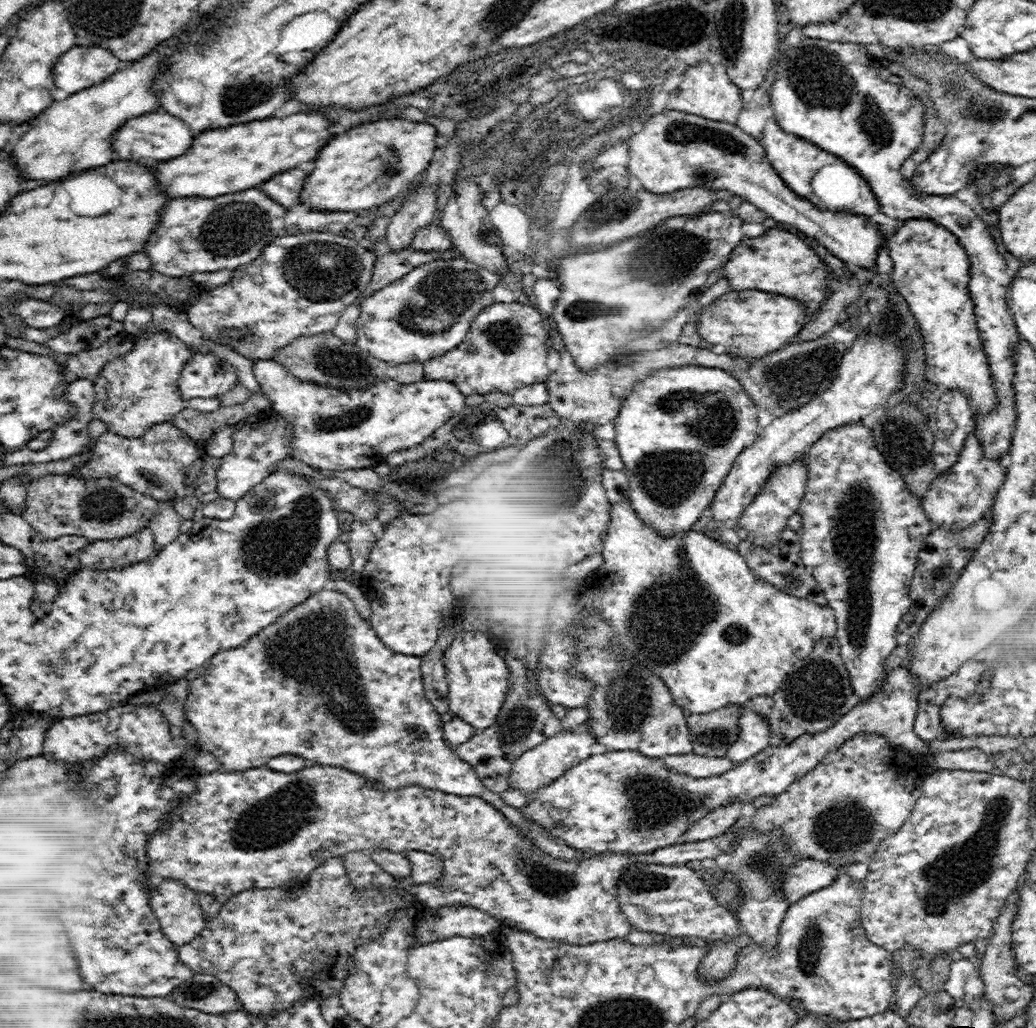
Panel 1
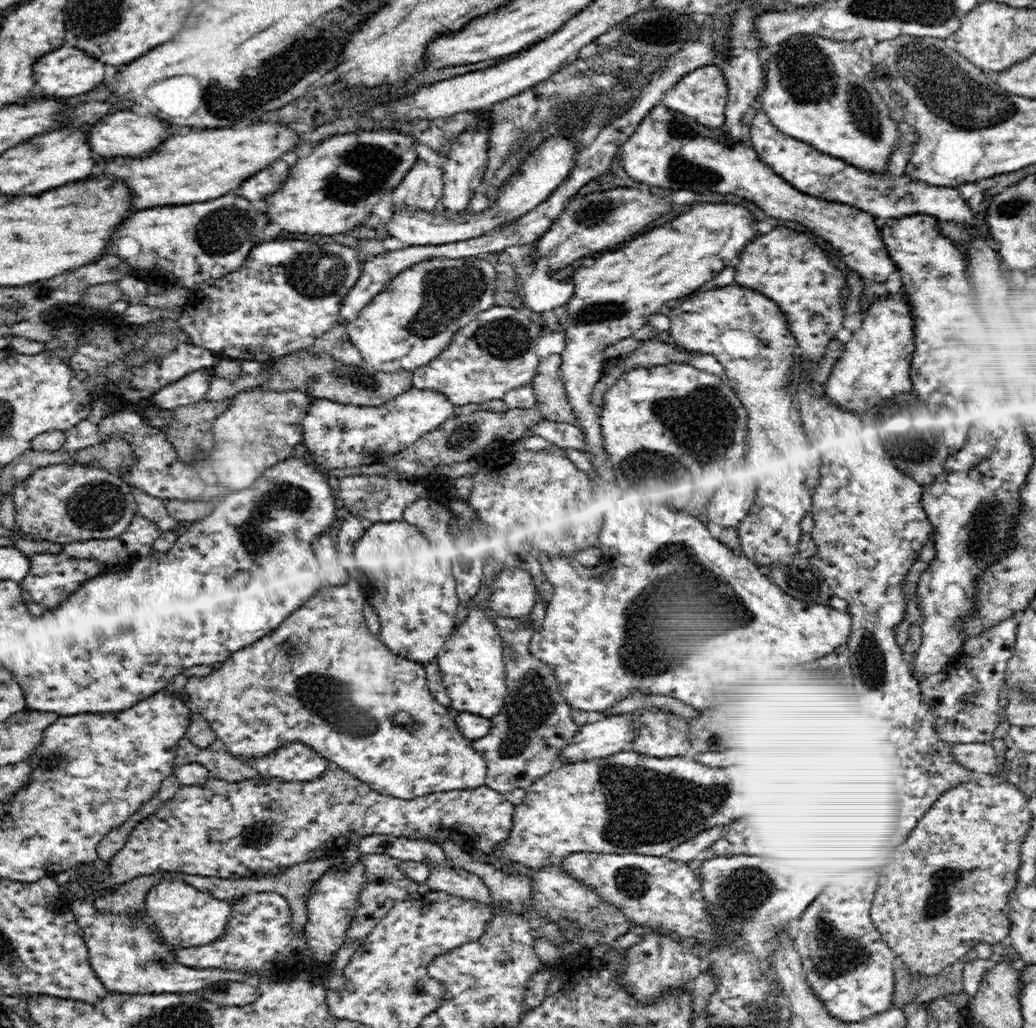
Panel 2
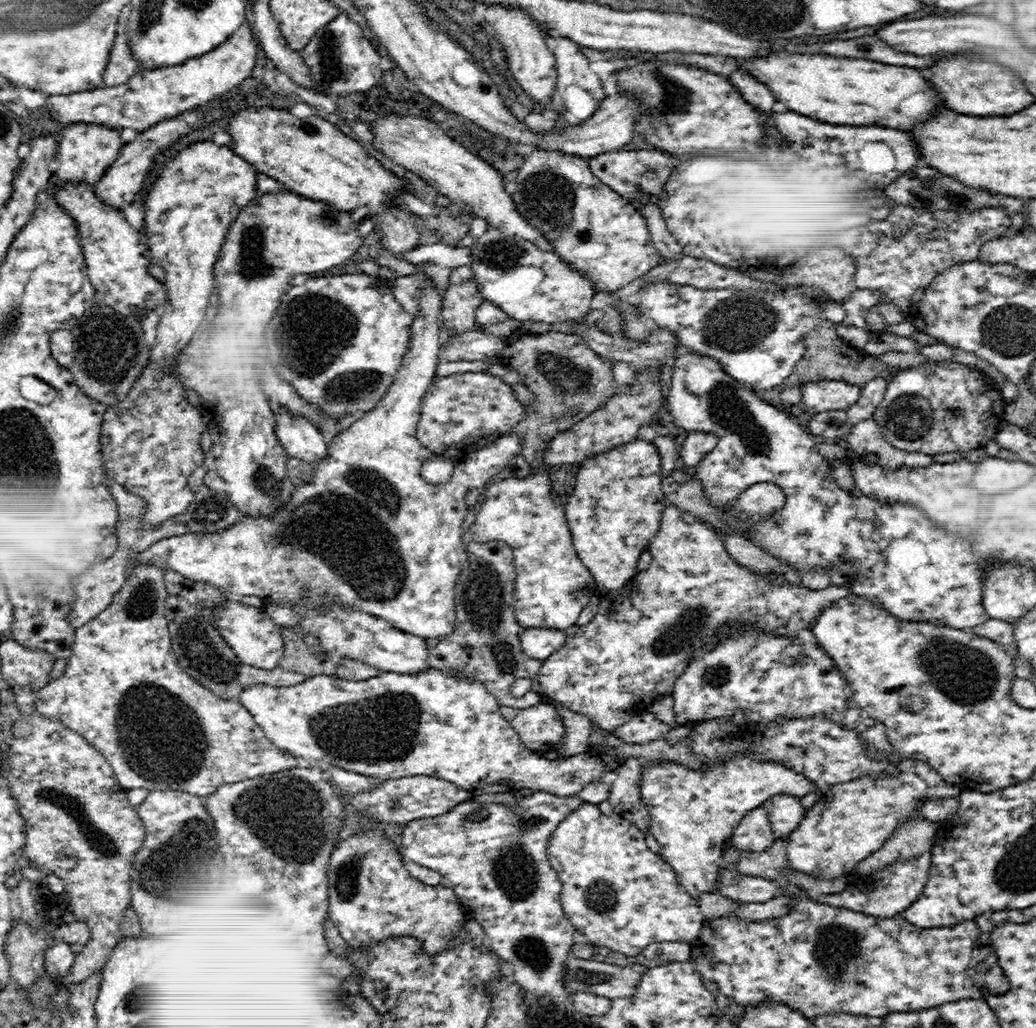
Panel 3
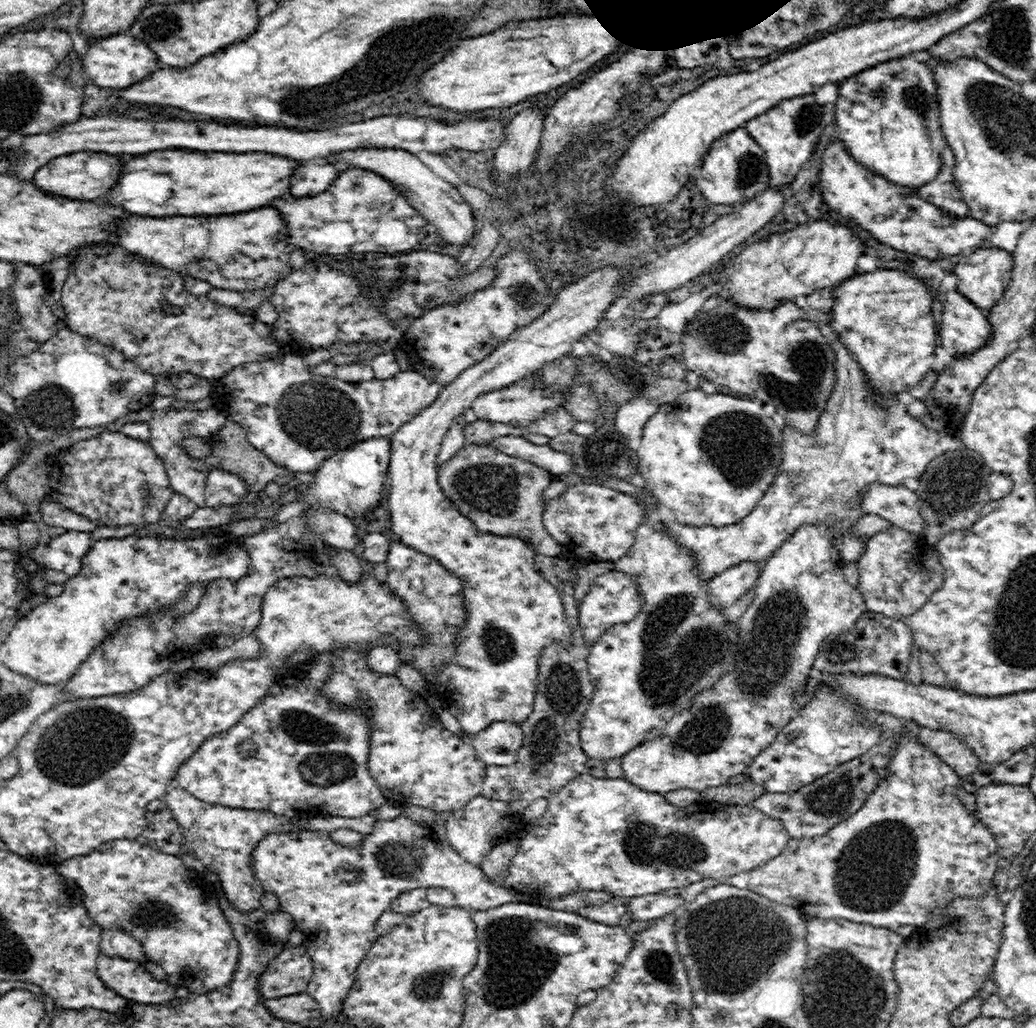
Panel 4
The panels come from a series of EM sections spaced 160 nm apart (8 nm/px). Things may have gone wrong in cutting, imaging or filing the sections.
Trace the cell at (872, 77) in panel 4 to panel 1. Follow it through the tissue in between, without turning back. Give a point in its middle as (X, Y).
(832, 93)

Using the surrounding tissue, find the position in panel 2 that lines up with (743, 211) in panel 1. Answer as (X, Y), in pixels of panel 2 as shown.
(736, 213)

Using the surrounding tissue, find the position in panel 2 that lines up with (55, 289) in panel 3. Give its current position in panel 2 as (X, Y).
(950, 371)

